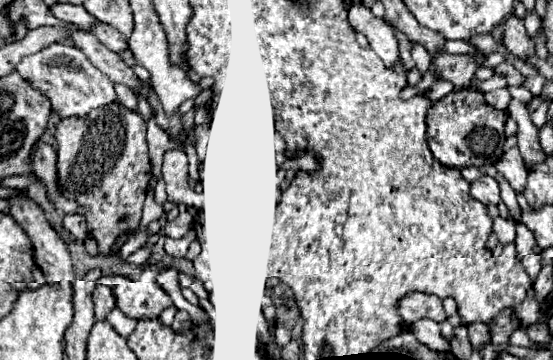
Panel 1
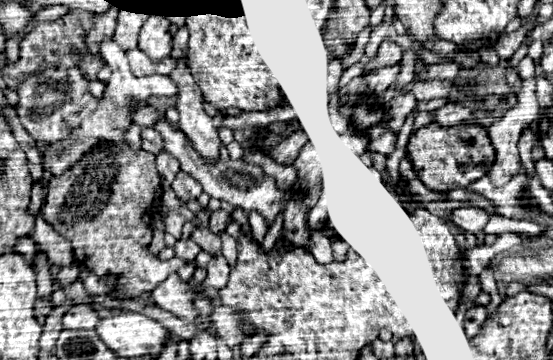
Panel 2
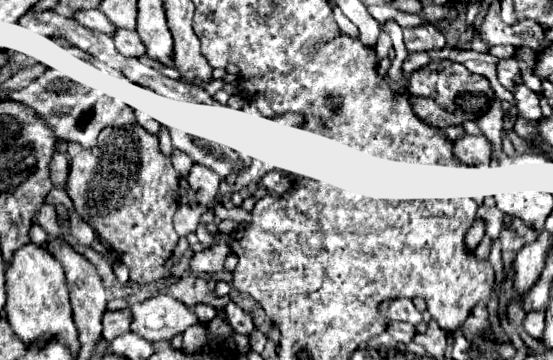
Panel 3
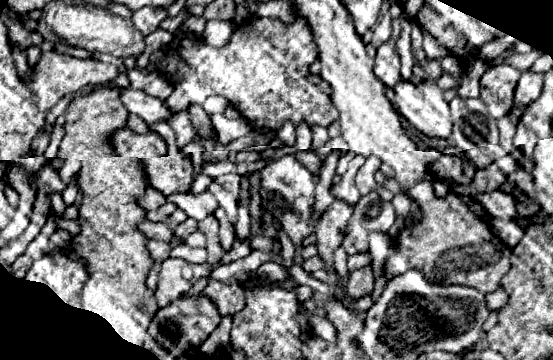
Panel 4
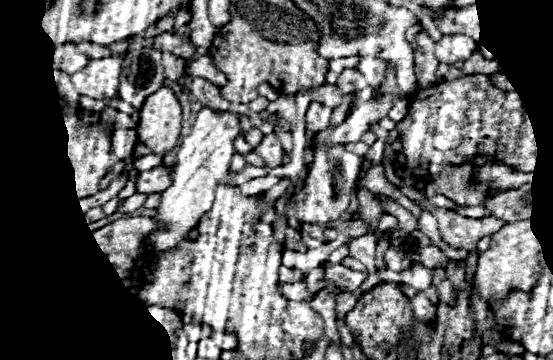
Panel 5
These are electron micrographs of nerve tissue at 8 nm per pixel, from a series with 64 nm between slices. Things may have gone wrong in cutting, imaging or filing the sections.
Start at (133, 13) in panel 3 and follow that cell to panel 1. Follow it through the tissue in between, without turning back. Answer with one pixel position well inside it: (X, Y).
(110, 7)

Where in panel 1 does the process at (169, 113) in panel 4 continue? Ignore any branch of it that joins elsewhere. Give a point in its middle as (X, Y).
(486, 191)

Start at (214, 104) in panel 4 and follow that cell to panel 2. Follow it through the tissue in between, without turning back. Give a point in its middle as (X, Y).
(339, 245)

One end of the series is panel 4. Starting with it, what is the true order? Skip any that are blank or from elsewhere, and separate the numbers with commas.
4, 5, 2, 3, 1

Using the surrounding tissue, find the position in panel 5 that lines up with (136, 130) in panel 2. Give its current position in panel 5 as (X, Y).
(357, 56)

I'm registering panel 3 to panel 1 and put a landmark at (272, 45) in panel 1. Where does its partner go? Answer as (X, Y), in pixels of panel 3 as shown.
(256, 33)

